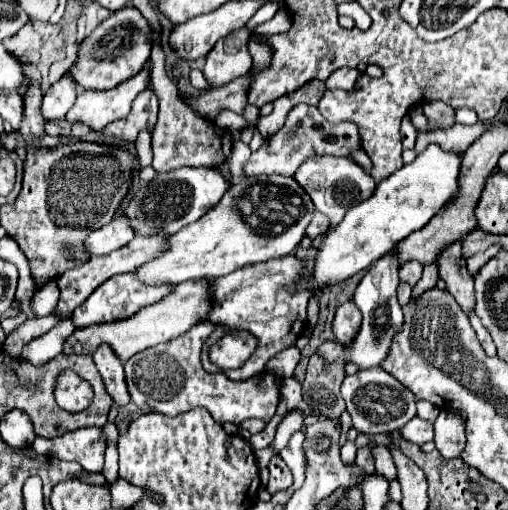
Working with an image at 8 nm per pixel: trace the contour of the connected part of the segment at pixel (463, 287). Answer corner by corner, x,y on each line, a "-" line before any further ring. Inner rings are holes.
461,242
451,244
445,252
441,252
437,264
439,264
439,276
441,280
445,280
451,296
457,300
457,304
461,304
465,314
471,314
475,310
473,276
467,272
465,258
461,256

